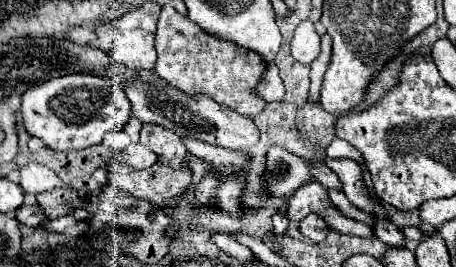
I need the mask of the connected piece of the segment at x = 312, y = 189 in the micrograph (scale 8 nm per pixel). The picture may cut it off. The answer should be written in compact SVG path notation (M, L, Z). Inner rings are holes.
M316 182L298 188L296 194L288 200L288 206L286 206L286 216L290 220L300 222L310 212L320 214L328 222L328 226L336 232L356 234L356 236L362 236L362 238L376 238L374 228L370 224L358 222L358 220L352 220L352 218L344 218L344 214L338 208L332 206L332 202L326 194L326 188L322 188L322 184L316 184Z

